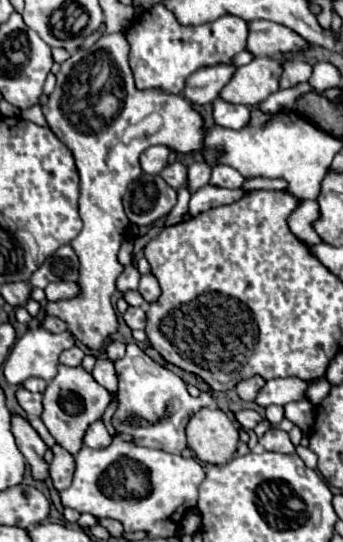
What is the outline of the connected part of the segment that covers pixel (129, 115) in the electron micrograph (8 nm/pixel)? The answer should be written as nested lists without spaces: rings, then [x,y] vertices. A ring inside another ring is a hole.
[[[116,32],[116,34],[110,34],[110,36],[102,36],[92,48],[88,50],[76,50],[60,68],[60,72],[56,74],[56,88],[54,92],[50,94],[50,100],[46,106],[42,106],[42,112],[50,124],[50,130],[72,150],[74,154],[74,160],[76,160],[76,168],[78,168],[78,174],[80,174],[80,200],[78,200],[78,206],[80,206],[80,218],[84,222],[84,228],[82,232],[70,242],[70,246],[74,248],[74,252],[78,254],[80,258],[80,278],[78,278],[78,284],[80,284],[80,296],[78,298],[70,298],[70,300],[58,300],[58,302],[48,302],[45,307],[46,316],[56,316],[56,318],[62,318],[70,332],[82,342],[86,344],[90,350],[100,350],[106,340],[118,332],[120,324],[118,324],[118,316],[116,316],[116,310],[112,308],[112,294],[116,290],[116,280],[118,276],[122,274],[124,266],[118,262],[118,250],[120,250],[120,244],[124,240],[124,232],[128,228],[128,218],[124,214],[124,208],[122,208],[122,196],[124,192],[128,190],[128,184],[132,180],[136,180],[140,174],[142,174],[142,168],[140,168],[140,154],[148,148],[148,146],[154,146],[154,144],[164,144],[164,146],[176,146],[176,152],[182,152],[182,154],[204,154],[206,146],[206,124],[204,124],[204,118],[200,112],[196,112],[192,108],[192,104],[188,104],[188,100],[184,100],[184,96],[168,96],[160,90],[136,90],[134,86],[134,78],[132,78],[132,70],[128,66],[128,42],[126,42],[126,36],[122,32]],[[106,94],[118,94],[114,100],[114,112],[112,114],[100,114],[96,112],[96,106],[102,104],[102,96]],[[158,112],[162,118],[164,118],[164,128],[150,136],[150,138],[144,138],[144,140],[134,140],[130,146],[124,146],[122,142],[122,134],[126,130],[126,126],[130,124],[136,124],[140,120],[144,120],[148,114],[154,114]]]

